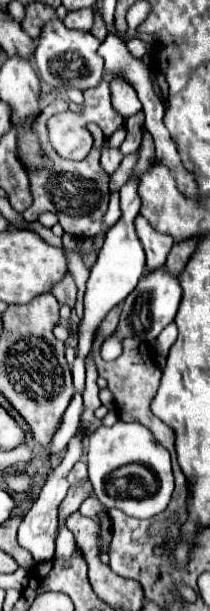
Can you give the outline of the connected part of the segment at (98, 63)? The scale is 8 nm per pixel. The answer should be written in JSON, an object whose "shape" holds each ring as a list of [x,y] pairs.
{"shape":[[[51,20],[43,26],[41,36],[39,36],[39,46],[35,50],[35,64],[41,74],[41,80],[61,88],[61,84],[67,88],[79,88],[79,90],[89,90],[99,86],[103,80],[103,58],[97,54],[99,40],[81,30],[69,30],[63,26],[61,20]]]}

